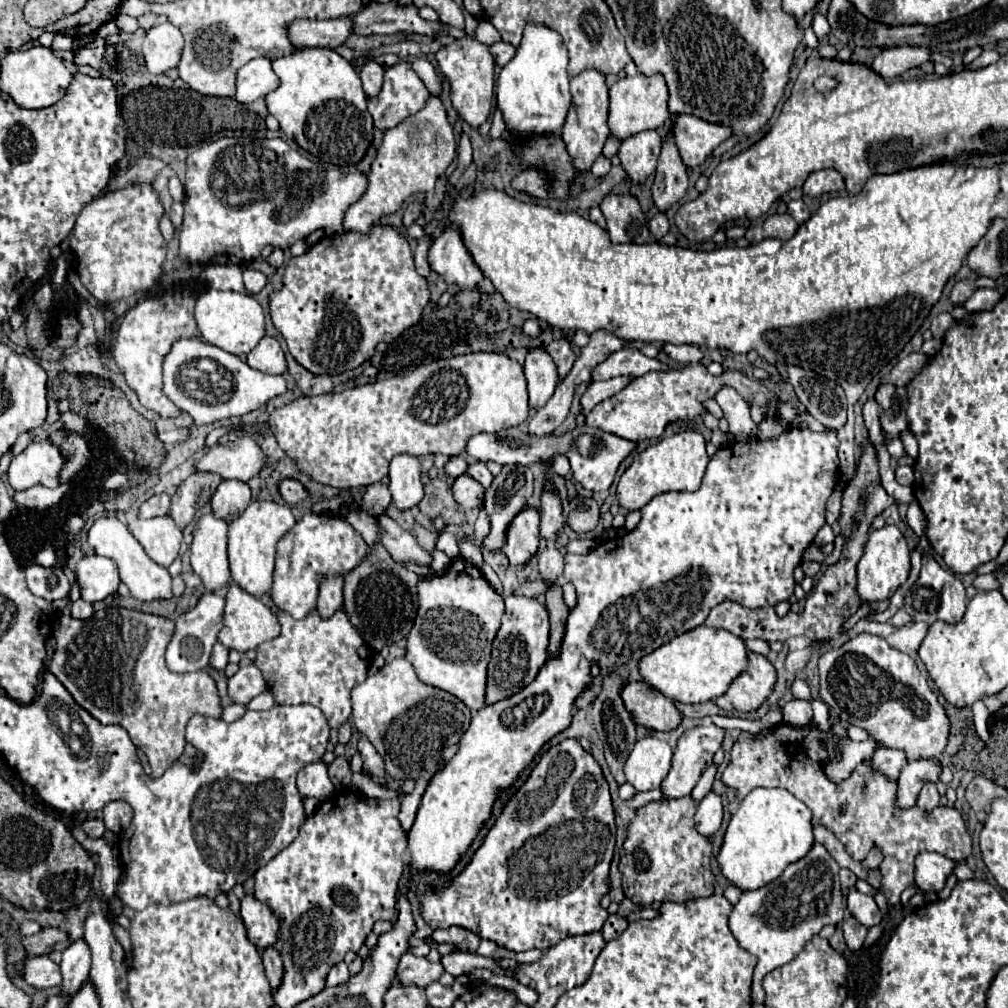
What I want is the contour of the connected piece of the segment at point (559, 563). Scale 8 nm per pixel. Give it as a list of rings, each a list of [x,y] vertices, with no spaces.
[[[549,544],[537,554],[537,558],[539,558],[539,576],[545,582],[557,582],[563,572],[563,554],[553,544]]]

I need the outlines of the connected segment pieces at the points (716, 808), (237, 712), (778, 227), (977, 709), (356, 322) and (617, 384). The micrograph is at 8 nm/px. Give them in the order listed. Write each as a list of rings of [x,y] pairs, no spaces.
[[[709,792],[699,802],[699,808],[697,808],[697,814],[695,814],[695,828],[697,828],[699,834],[711,838],[719,830],[721,818],[723,818],[721,798],[715,792]]]
[[[231,704],[231,706],[225,706],[225,708],[223,708],[221,718],[223,718],[225,722],[233,722],[233,720],[241,718],[243,714],[245,714],[245,708],[243,708],[241,704]]]
[[[773,214],[769,216],[763,224],[753,226],[747,230],[747,240],[751,244],[761,242],[765,238],[779,238],[779,240],[789,240],[795,230],[797,230],[797,222],[789,216],[789,214]]]
[[[977,700],[973,706],[971,706],[971,710],[973,710],[973,720],[975,720],[975,728],[977,728],[977,734],[987,742],[989,740],[989,730],[987,730],[987,720],[989,720],[989,712],[987,712],[987,708],[985,708],[985,704],[983,704],[983,700]]]
[[[373,224],[367,234],[341,232],[323,236],[303,256],[291,258],[283,274],[283,288],[271,296],[269,306],[275,328],[283,334],[289,352],[301,366],[313,374],[341,374],[367,362],[379,342],[391,342],[403,330],[415,326],[427,300],[429,286],[415,272],[407,238],[391,224]]]
[[[617,376],[617,378],[605,380],[605,382],[591,382],[589,388],[585,390],[585,394],[581,396],[581,414],[577,414],[577,418],[575,418],[577,424],[585,422],[585,416],[593,410],[593,406],[611,398],[615,392],[623,390],[631,380],[633,378],[629,378],[629,376]]]

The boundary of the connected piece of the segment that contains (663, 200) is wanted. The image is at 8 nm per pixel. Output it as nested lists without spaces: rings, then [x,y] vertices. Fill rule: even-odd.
[[[675,114],[667,118],[663,124],[663,148],[659,156],[659,166],[657,166],[657,176],[653,182],[653,200],[655,206],[665,212],[671,204],[675,204],[687,190],[689,186],[689,176],[687,176],[687,166],[683,164],[677,144],[673,140],[673,124],[675,124]]]

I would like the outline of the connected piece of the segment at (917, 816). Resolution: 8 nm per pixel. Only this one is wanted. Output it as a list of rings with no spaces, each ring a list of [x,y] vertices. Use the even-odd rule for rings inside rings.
[[[815,722],[807,724],[807,726],[789,726],[789,724],[779,724],[777,728],[769,730],[763,738],[757,738],[755,734],[749,732],[741,732],[737,736],[737,740],[733,742],[731,748],[731,760],[727,764],[727,768],[721,774],[721,780],[725,786],[733,788],[737,794],[737,800],[743,800],[753,788],[757,786],[765,786],[765,788],[787,788],[793,796],[801,798],[813,812],[813,826],[825,826],[827,830],[831,830],[845,846],[845,850],[855,858],[855,860],[863,860],[871,848],[879,848],[883,852],[883,862],[881,862],[881,886],[885,886],[885,898],[889,906],[899,904],[899,896],[905,888],[915,886],[915,856],[917,852],[925,852],[925,850],[933,850],[939,852],[947,858],[953,858],[955,862],[963,862],[969,854],[971,854],[971,836],[965,830],[965,822],[961,818],[961,812],[949,806],[937,806],[931,812],[923,812],[919,806],[913,808],[899,808],[895,804],[897,800],[897,782],[889,780],[883,772],[873,770],[869,760],[863,760],[855,766],[855,770],[849,774],[849,778],[841,780],[839,784],[831,782],[825,774],[825,766],[831,762],[839,762],[841,760],[841,748],[837,744],[837,748],[827,748],[825,742],[833,738],[835,734],[823,732]]]

